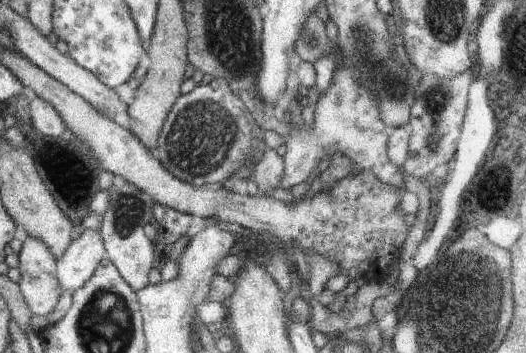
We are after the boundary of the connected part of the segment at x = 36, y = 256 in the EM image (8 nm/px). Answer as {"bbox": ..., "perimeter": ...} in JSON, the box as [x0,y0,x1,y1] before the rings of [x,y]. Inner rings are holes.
{"bbox":[18,236,63,317],"perimeter":[[[27,236],[18,254],[21,281],[19,290],[31,314],[47,317],[63,290],[57,279],[57,259],[39,238]]]}

